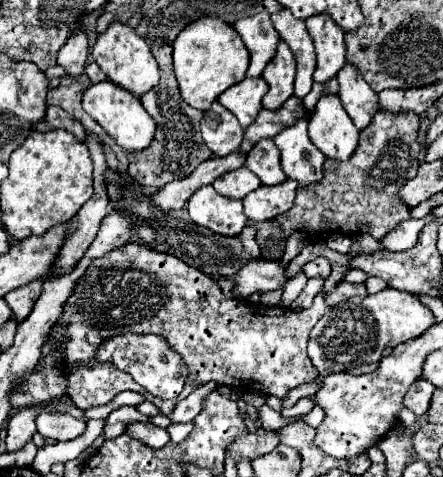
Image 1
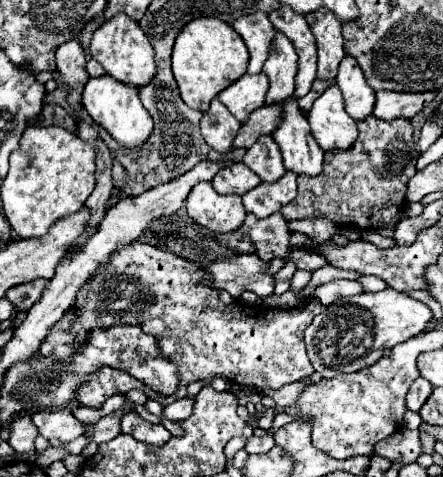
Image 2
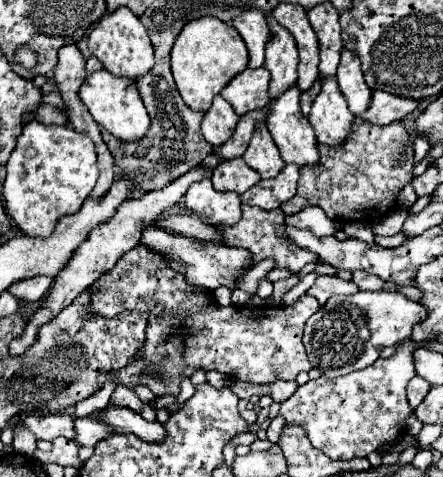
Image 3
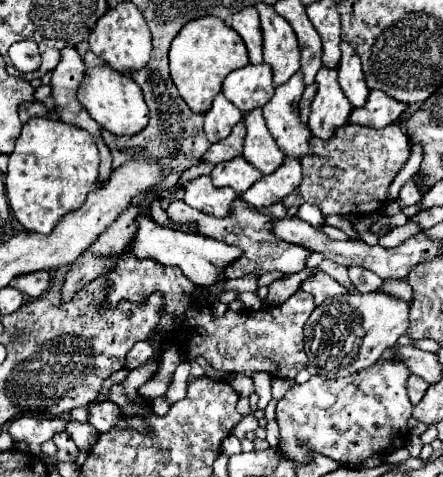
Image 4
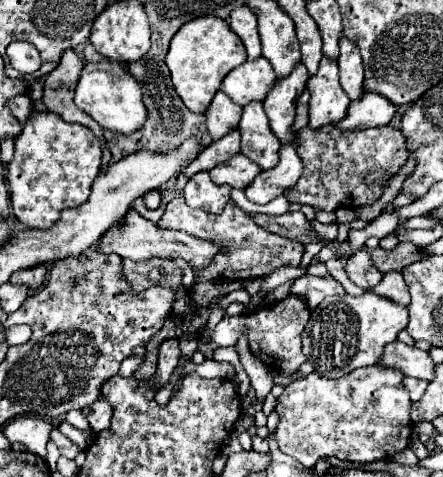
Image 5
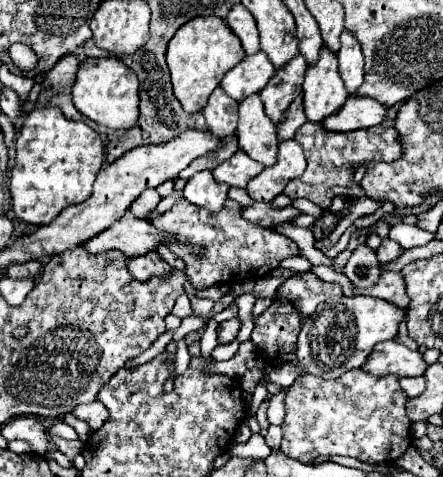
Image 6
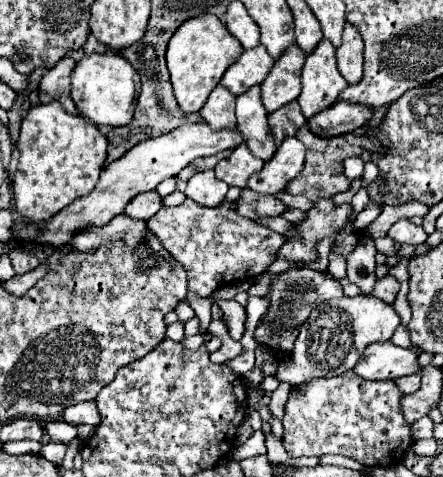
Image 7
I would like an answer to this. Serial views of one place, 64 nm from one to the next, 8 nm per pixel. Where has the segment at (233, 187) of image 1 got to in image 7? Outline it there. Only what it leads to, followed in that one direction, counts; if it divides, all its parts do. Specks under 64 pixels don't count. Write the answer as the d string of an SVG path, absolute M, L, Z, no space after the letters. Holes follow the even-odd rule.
M244 144L236 146L232 150L232 154L226 160L220 160L218 166L214 168L216 178L224 180L228 186L238 186L244 188L246 180L254 174L260 172L264 166L264 162L256 156L250 154L248 148L244 148Z

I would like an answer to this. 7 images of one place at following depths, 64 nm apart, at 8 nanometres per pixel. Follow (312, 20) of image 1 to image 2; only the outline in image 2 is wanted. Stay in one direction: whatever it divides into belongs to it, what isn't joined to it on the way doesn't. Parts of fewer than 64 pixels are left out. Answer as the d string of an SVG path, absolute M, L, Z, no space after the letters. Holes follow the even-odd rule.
M316 10L306 16L306 22L316 38L318 46L318 80L336 78L338 64L344 58L344 40L342 40L342 24L336 20L332 12Z

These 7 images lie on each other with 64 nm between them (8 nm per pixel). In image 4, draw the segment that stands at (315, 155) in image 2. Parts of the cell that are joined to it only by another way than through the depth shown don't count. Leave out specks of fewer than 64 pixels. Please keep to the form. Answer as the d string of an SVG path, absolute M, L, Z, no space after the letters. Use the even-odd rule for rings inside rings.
M296 72L286 84L276 88L272 100L262 108L266 126L276 140L278 148L296 160L312 154L312 148L308 140L312 138L312 132L306 124L300 122L298 114L298 102L304 92L302 74Z

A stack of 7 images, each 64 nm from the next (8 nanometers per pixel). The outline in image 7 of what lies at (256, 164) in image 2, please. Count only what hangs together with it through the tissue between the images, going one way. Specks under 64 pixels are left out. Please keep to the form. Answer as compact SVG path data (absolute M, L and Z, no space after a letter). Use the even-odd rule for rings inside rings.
M252 86L236 98L236 118L248 150L256 154L256 158L268 162L276 152L276 144L270 134L268 112L264 112L264 104L260 100L260 86Z

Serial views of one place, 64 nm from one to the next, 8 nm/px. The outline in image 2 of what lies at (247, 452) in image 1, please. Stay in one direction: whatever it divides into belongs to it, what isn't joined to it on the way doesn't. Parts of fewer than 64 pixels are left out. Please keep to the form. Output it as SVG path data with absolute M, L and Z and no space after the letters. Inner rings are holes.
M270 434L266 436L250 436L246 440L246 446L244 450L248 454L264 454L264 452L270 452L274 448L274 438Z

